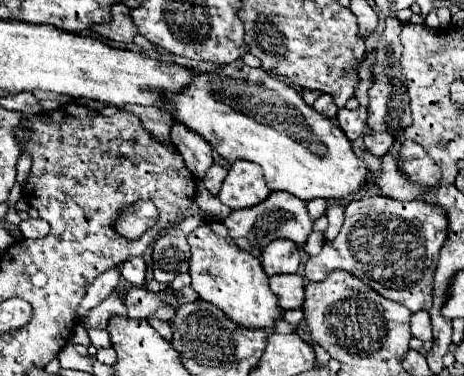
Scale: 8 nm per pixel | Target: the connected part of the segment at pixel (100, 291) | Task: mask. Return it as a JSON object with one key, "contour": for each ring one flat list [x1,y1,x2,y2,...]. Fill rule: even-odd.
{"contour":[[114,267,114,269,106,269,106,273,100,273,96,277,96,281,88,287,86,291,86,297,82,299,80,303,80,309,78,309,78,317,86,317,88,309,96,307,100,301,104,301,112,289,118,285,118,279,120,279,120,267]]}

